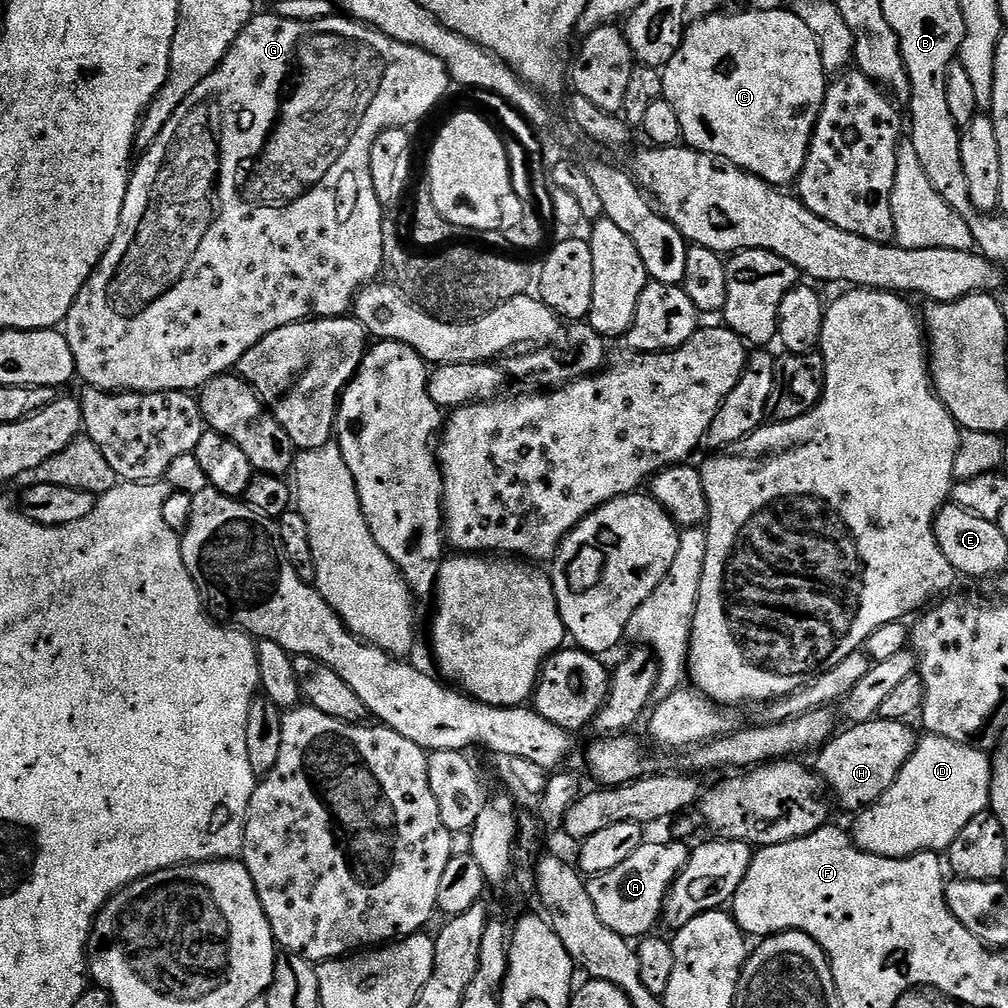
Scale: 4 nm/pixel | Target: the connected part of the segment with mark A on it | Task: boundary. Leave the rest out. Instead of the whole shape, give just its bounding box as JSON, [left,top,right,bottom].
[587,842,690,938]

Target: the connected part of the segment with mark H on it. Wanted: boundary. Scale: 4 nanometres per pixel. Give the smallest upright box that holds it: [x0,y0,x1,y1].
[814,718,918,814]

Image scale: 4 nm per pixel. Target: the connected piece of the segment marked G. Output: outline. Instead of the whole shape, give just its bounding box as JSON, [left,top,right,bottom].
[62,14,450,393]

